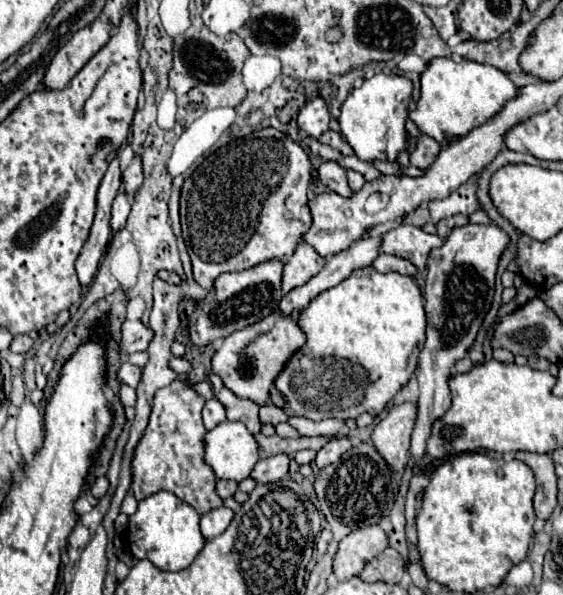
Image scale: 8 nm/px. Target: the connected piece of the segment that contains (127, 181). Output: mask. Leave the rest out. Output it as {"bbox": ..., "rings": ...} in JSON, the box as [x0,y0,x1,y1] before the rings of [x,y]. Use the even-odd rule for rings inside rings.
{"bbox":[122,157,144,199],"rings":[[[134,157],[134,161],[130,163],[130,167],[122,173],[122,189],[124,189],[124,193],[132,199],[136,195],[136,191],[140,189],[142,181],[144,181],[144,175],[142,175],[140,157]]]}

